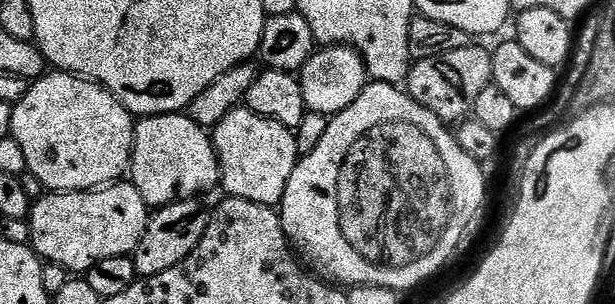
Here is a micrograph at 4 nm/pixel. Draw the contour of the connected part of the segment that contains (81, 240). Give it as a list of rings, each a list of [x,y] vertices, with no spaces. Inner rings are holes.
[[[121,180],[98,190],[75,190],[69,194],[48,192],[45,198],[36,198],[26,219],[29,226],[30,245],[45,263],[61,266],[65,272],[86,272],[98,264],[98,260],[110,260],[110,256],[127,258],[135,255],[138,244],[148,227],[150,207],[131,181]]]

